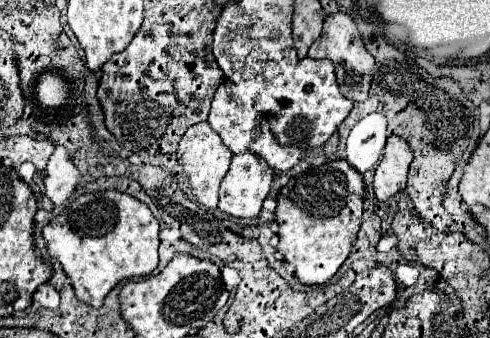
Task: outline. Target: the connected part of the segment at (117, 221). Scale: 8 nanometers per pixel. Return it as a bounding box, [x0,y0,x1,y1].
[43,190,159,308]

